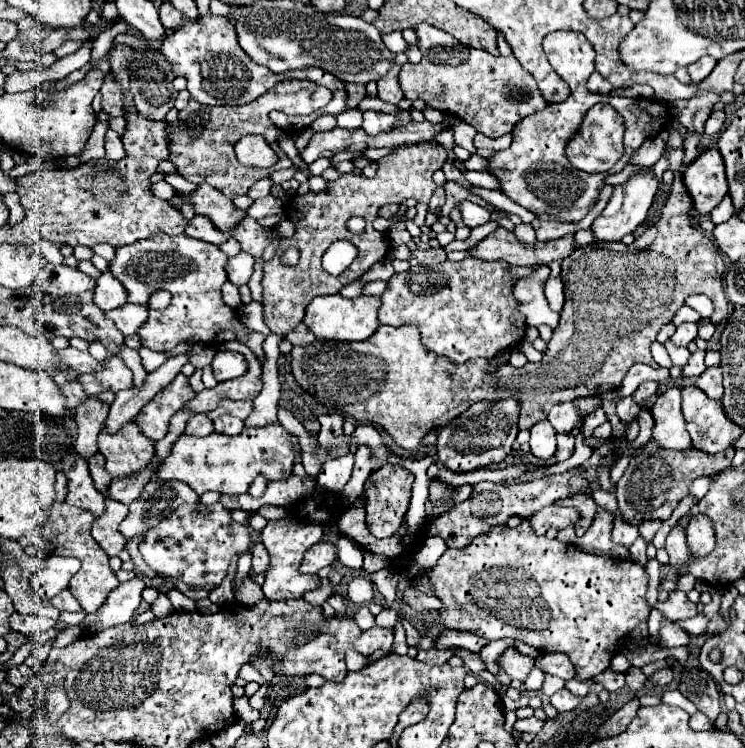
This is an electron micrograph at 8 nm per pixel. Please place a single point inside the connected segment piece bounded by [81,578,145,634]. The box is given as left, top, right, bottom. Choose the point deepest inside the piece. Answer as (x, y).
(120, 607)

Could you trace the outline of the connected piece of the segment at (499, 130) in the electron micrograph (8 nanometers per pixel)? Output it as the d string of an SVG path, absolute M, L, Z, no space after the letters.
M425 22L417 24L415 32L423 60L419 64L401 66L401 88L405 98L419 98L435 110L455 114L489 138L511 132L521 118L547 106L535 78L515 56L493 56L485 50L463 46L451 34Z

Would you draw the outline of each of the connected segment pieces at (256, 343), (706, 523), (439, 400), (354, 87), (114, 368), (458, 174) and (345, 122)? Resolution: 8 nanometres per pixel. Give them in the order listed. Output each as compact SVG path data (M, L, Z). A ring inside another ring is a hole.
M155 234L145 240L115 248L115 258L109 262L109 272L125 286L129 302L147 304L151 294L157 290L167 290L173 296L165 310L149 310L147 326L137 332L145 348L173 350L185 340L195 340L209 346L215 346L215 342L239 340L249 346L259 360L265 358L261 352L265 338L259 336L259 332L247 332L237 316L237 310L225 306L221 300L221 286L227 282L225 262L227 254L223 254L217 246L195 240L187 234Z
M697 514L687 526L687 544L695 558L707 556L715 548L715 530L707 516Z
M683 168L675 172L671 184L671 194L663 206L661 220L645 230L631 246L623 242L605 242L577 248L563 260L561 280L565 284L565 306L561 310L559 326L549 340L549 348L541 362L525 364L523 368L513 368L511 364L499 366L497 372L487 374L489 360L469 360L463 366L455 366L453 376L449 378L447 360L427 350L421 344L419 330L413 324L403 326L379 326L377 332L363 342L347 340L313 340L307 346L293 346L291 350L291 370L297 384L309 392L319 404L329 412L341 412L355 418L361 424L381 426L399 448L417 452L423 436L433 428L443 428L455 416L463 414L473 402L479 400L503 400L507 396L519 396L521 414L519 428L529 430L539 420L545 420L549 410L559 402L573 402L581 396L601 396L619 388L627 370L637 364L649 364L659 368L651 358L651 344L655 342L657 332L663 324L669 324L675 312L683 306L685 298L691 294L705 294L715 306L711 322L719 324L727 318L727 296L723 292L723 274L725 264L719 252L715 252L713 242L691 226L693 202L683 184Z
M345 84L345 90L347 90L347 104L349 108L355 108L363 98L365 98L365 92L363 92L363 84Z
M109 356L103 362L103 368L99 372L91 374L81 374L77 376L77 382L83 386L87 394L99 394L99 392L119 392L127 390L133 386L133 374L131 370L123 364L121 358Z
M447 161L441 168L447 180L454 180L464 188L468 189L471 185L463 176L463 173L456 168L452 162Z
M355 108L355 110L347 110L347 112L339 114L337 124L341 128L359 128L361 126L361 112Z

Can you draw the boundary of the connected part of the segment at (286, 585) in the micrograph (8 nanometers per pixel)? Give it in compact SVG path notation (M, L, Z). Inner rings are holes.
M287 516L283 520L269 522L265 526L265 530L261 532L261 538L263 538L265 548L269 550L269 556L271 556L271 564L269 564L269 570L265 572L265 584L263 584L263 592L269 600L303 598L305 592L317 588L319 578L299 572L299 566L301 566L305 552L315 542L319 542L323 538L323 526L321 524L313 524L313 522L307 522L307 520Z

